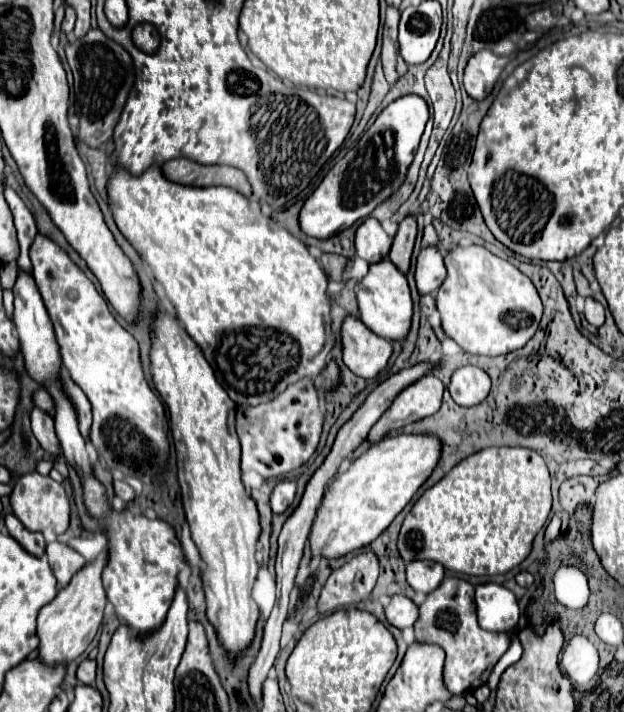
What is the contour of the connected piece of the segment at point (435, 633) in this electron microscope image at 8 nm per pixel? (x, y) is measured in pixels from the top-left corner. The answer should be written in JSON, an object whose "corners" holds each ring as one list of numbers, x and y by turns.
{"corners":[[447,576,431,594,427,594,425,602,419,606,419,618,415,622,415,640,419,644,437,644,445,650,447,660,445,660,445,672,443,672,444,684,453,694,461,692,473,692,475,688,483,686,493,670,493,666,499,662,499,658,505,654,509,640,507,634,495,634,487,632,477,624,477,612,475,612,475,602,473,602,473,586,467,580,461,580,458,576]]}

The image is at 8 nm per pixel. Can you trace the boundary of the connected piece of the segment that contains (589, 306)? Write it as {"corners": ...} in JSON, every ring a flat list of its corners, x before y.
{"corners":[[587,298,585,300,585,318,589,324,593,324,595,328,601,328,605,324,605,308,593,300,593,298]]}

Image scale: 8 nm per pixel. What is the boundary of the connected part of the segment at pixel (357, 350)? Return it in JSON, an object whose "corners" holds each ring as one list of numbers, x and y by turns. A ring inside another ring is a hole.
{"corners":[[345,316,341,322,341,348,343,364,361,378,375,378,389,362,393,352,391,344,375,336,361,320]]}

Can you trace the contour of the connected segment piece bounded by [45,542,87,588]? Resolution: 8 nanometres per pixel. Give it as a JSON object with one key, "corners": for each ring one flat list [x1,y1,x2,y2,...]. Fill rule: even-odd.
{"corners":[[49,542,45,554,49,558,49,564,57,578,59,588,65,588,71,582,71,578,75,576,75,572,79,572,87,564,87,560,81,554,77,554,73,548,69,548,61,542]]}

